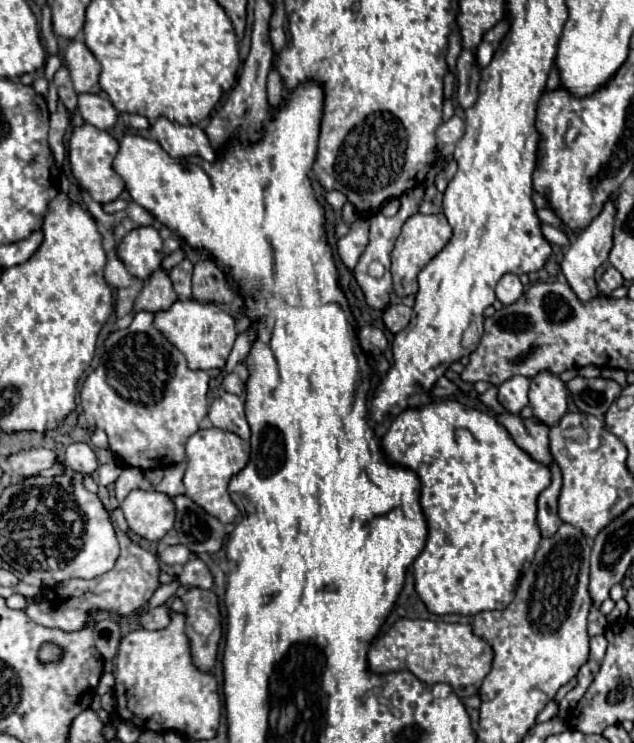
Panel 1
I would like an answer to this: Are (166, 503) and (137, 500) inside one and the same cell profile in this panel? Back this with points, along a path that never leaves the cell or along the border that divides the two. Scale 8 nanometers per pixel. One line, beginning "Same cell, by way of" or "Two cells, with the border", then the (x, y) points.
Same cell, by way of (158, 513)

